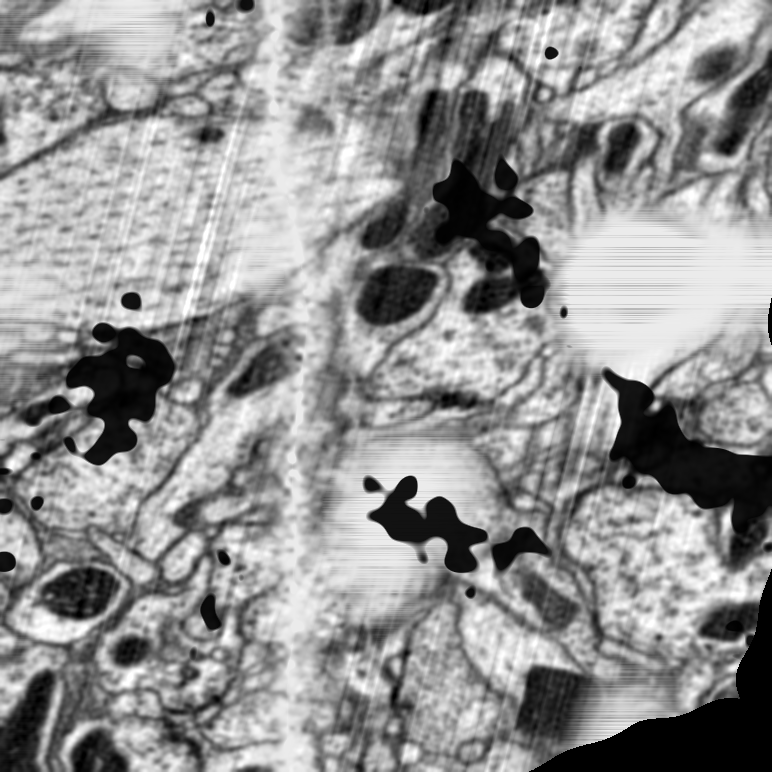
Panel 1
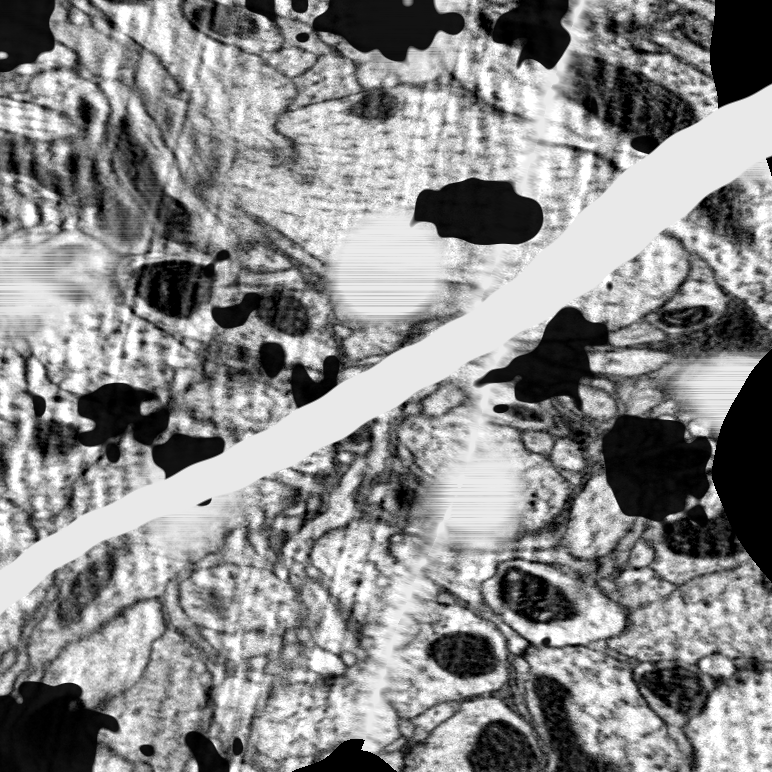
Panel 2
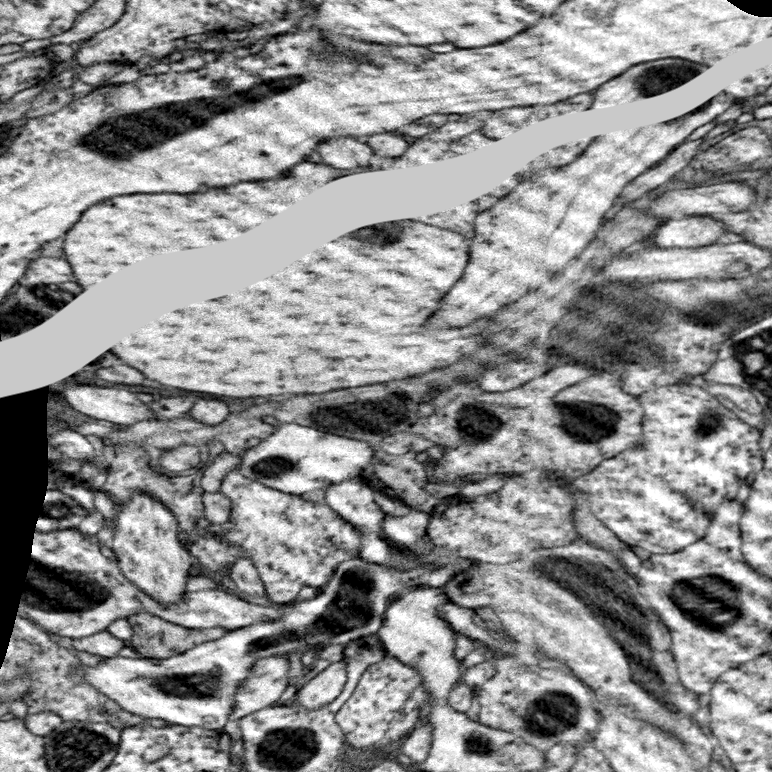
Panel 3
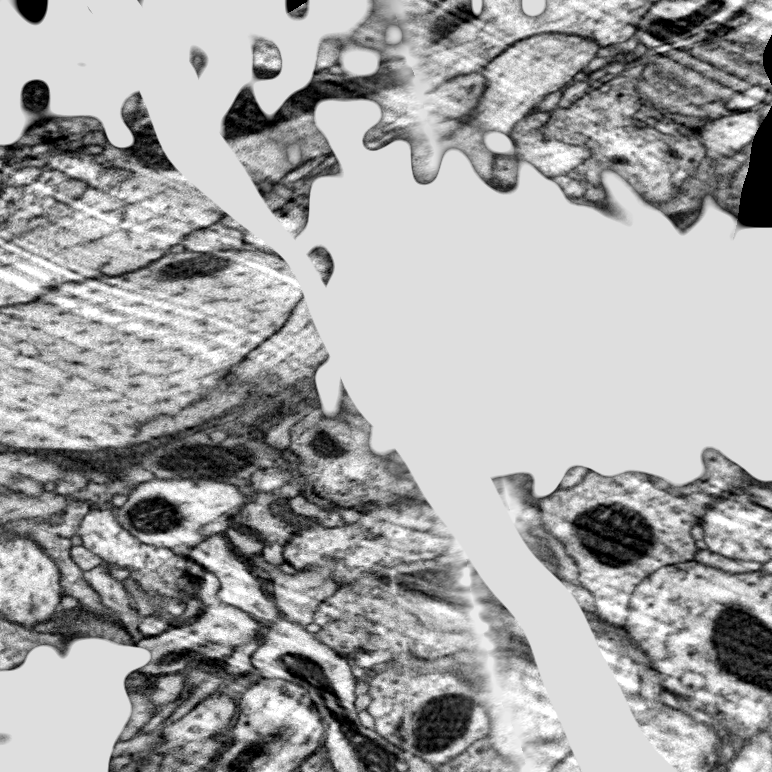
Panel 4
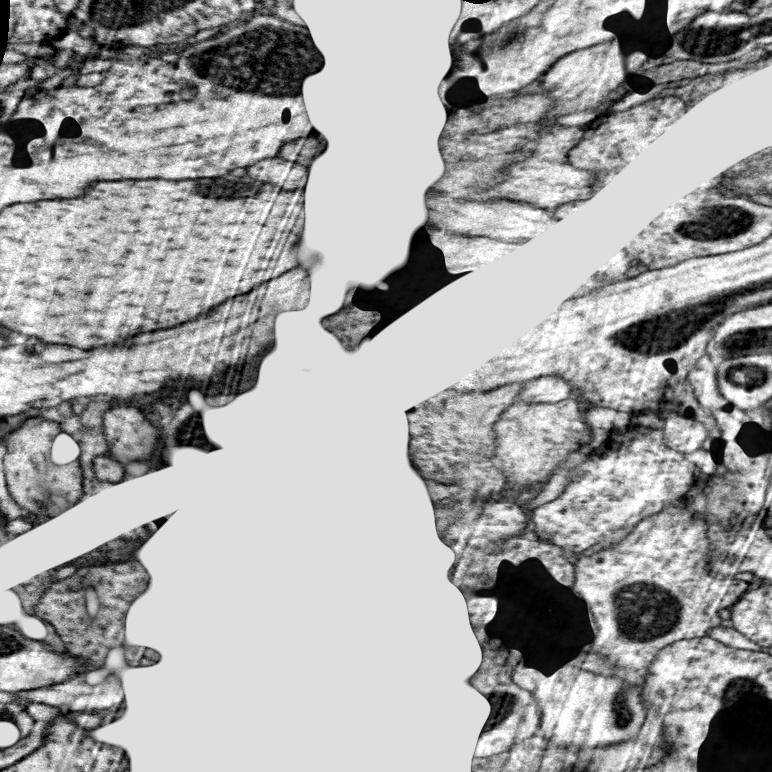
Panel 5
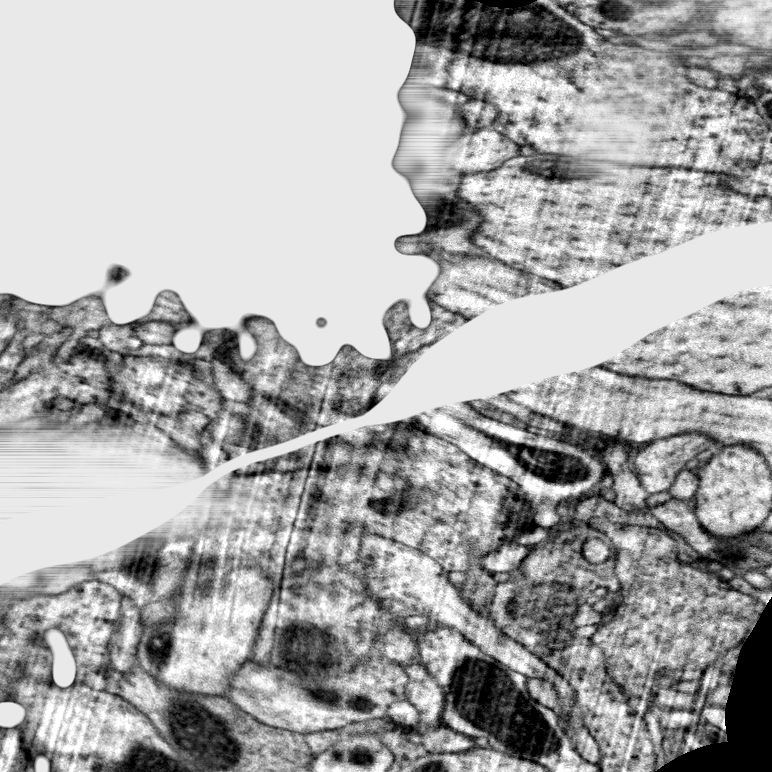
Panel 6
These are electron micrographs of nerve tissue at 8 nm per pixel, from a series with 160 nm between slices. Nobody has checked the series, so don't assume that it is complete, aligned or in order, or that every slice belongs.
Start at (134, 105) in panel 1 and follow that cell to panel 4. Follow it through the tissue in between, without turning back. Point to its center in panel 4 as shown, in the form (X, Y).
(215, 238)

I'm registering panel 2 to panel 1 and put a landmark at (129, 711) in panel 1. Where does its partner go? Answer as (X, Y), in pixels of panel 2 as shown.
(470, 712)

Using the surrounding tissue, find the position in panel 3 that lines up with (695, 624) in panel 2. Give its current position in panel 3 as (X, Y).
(64, 682)

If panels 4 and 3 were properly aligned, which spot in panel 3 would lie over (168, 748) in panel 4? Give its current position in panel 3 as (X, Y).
(275, 732)

